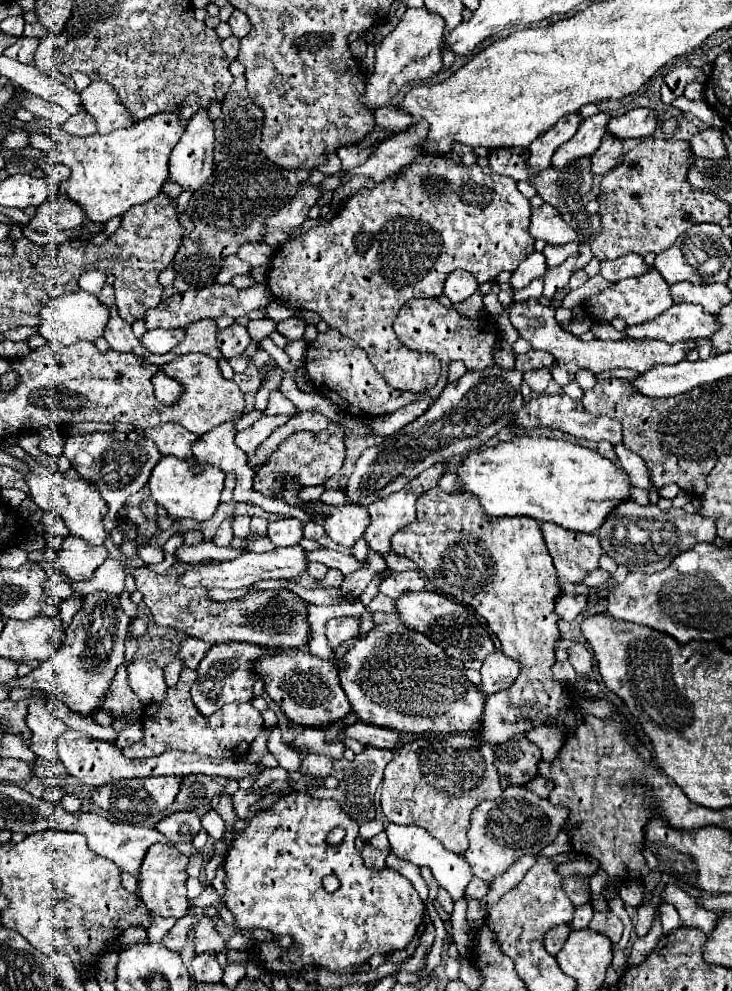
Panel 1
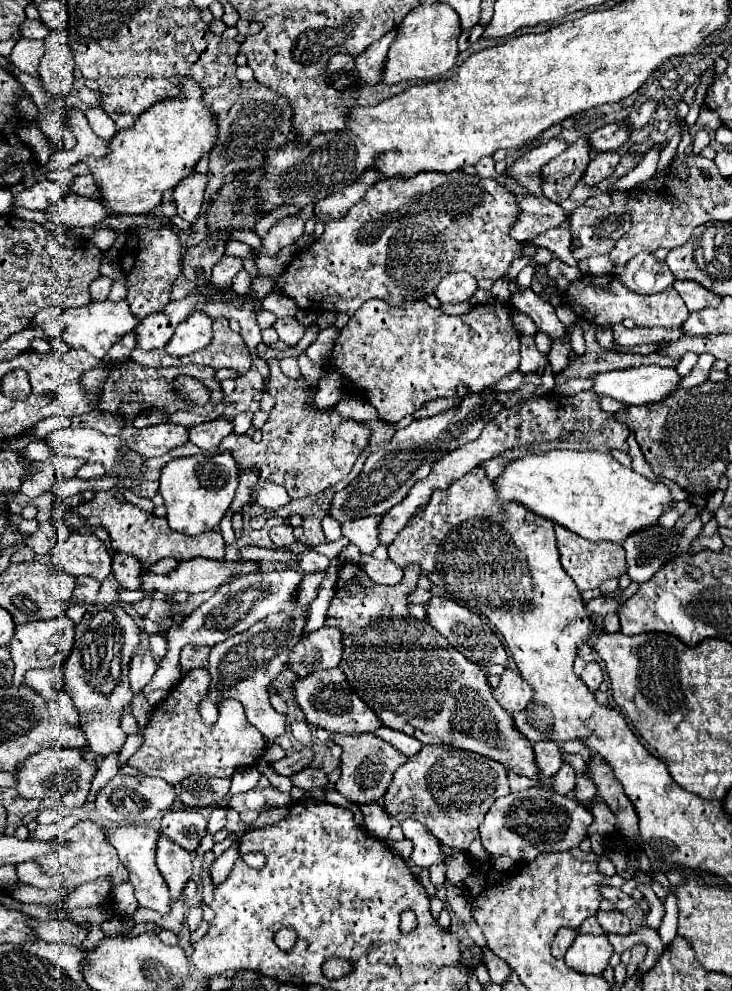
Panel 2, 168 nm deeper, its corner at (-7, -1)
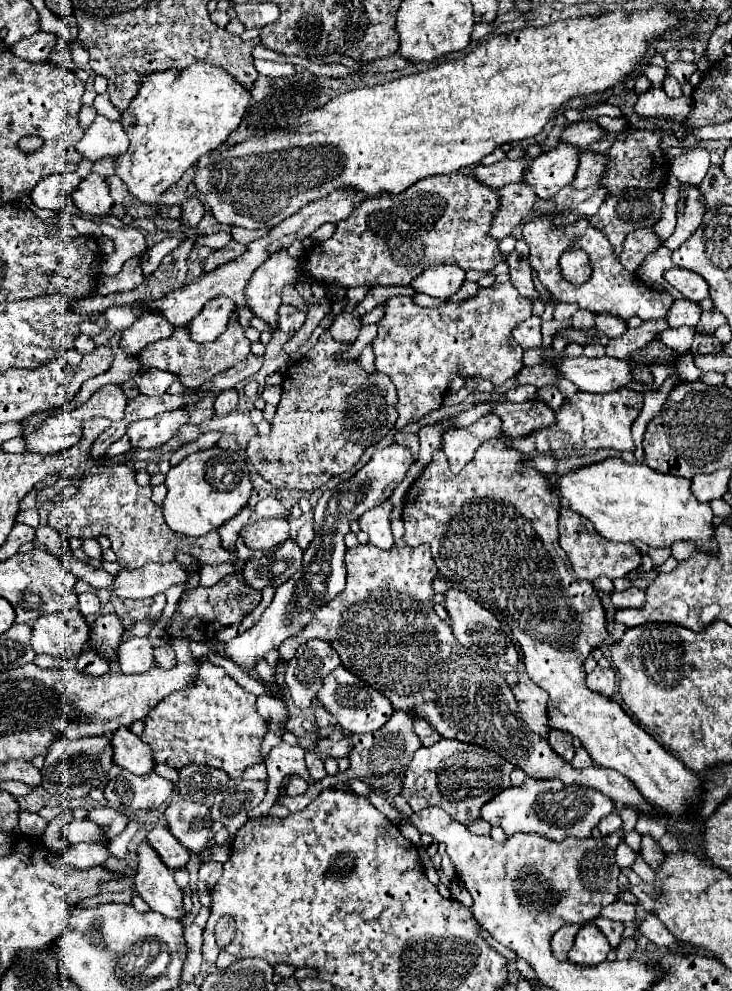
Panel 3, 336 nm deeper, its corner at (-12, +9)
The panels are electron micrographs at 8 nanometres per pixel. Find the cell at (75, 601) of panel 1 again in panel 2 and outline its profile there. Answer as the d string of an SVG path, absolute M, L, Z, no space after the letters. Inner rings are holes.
M79 577L77 579L77 587L73 591L73 599L77 603L89 603L89 605L93 605L99 587L101 587L101 583L93 581L93 577Z

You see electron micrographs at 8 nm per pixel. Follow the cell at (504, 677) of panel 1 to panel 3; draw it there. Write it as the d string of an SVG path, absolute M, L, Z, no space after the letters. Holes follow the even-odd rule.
M522 679L512 685L512 693L518 701L520 717L528 723L528 727L540 735L548 735L550 727L546 725L546 691L534 681Z

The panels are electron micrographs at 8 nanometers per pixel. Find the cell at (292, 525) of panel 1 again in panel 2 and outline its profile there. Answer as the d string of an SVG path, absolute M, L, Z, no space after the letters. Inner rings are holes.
M287 523L271 527L271 531L269 531L269 539L273 541L273 545L275 545L277 549L283 549L283 547L289 547L291 543L295 543L291 525L287 525Z

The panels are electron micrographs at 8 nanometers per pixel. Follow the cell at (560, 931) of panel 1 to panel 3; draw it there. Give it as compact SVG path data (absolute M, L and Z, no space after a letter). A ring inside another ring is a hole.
M564 925L554 933L554 937L552 937L552 953L556 955L558 961L568 959L568 951L574 945L574 937L576 937L578 929L580 929L580 925Z

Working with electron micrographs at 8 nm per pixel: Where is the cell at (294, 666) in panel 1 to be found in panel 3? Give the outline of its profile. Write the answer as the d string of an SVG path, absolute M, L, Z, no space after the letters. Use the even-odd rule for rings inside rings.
M336 667L330 675L326 675L324 683L322 683L322 689L318 691L316 699L322 703L322 707L332 713L338 721L340 727L344 727L346 731L352 731L352 733L372 733L372 731L378 731L388 719L390 715L394 713L390 701L374 691L374 687L362 683L362 679L358 679L356 675L352 675L346 667Z

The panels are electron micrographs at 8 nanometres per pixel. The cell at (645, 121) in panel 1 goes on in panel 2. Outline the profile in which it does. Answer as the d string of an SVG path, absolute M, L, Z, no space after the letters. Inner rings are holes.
M609 123L605 127L595 129L593 133L587 133L591 151L603 153L603 151L617 151L621 145L627 143L631 129L627 129L627 123Z

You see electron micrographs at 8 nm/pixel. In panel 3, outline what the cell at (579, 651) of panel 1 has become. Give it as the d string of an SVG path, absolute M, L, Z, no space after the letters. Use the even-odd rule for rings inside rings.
M596 665L594 671L588 673L588 687L596 693L602 693L606 697L612 697L614 687L616 687L616 673L610 667L600 667Z

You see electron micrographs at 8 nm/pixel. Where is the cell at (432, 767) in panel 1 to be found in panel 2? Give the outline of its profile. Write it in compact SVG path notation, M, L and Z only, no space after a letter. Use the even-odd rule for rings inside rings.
M425 745L395 771L383 797L383 807L397 821L421 821L445 845L467 849L479 837L477 827L489 811L489 805L507 793L507 769L501 763L447 745ZM463 809L469 809L469 813Z

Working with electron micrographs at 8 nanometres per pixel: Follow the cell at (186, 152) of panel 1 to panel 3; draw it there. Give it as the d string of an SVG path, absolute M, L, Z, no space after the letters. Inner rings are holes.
M190 195L190 197L184 201L182 209L184 209L184 213L182 213L180 219L182 219L182 223L184 223L186 227L196 227L198 221L204 217L204 205L202 205L202 201L200 201L196 195Z

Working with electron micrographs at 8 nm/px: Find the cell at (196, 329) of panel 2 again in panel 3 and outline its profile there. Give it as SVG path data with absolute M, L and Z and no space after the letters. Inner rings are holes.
M212 299L206 307L186 325L190 331L190 339L194 343L210 343L218 335L226 331L228 317L234 311L234 303L230 299Z

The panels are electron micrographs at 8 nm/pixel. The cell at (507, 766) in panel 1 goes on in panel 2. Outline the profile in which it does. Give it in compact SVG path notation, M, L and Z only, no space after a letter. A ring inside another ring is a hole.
M539 741L537 745L533 745L533 749L535 749L535 757L537 757L541 775L553 777L563 765L561 747L555 741Z

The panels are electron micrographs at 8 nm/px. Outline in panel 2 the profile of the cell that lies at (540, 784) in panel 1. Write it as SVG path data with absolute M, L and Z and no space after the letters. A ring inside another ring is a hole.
M565 763L559 769L559 773L553 777L553 791L561 793L561 795L567 795L573 789L575 789L575 769Z

